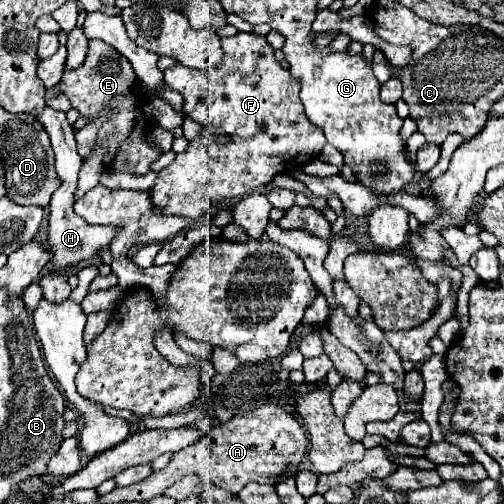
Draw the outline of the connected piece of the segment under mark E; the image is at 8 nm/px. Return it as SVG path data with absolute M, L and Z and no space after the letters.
M90 40L90 50L82 68L66 70L58 86L62 88L62 92L66 92L70 106L78 110L80 116L88 118L88 122L94 122L112 110L116 112L98 128L96 138L96 144L106 142L104 164L108 170L128 172L132 176L142 176L150 172L150 164L160 158L162 150L146 140L146 130L150 128L152 120L144 112L146 100L136 92L134 70L122 54L106 46L102 40Z

